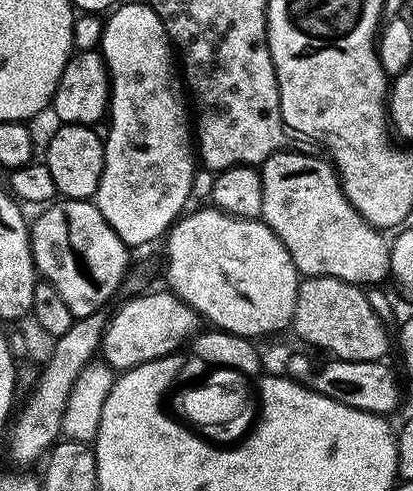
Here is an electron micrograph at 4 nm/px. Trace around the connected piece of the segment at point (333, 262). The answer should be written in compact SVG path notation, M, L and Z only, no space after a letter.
M277 151L261 162L263 178L262 220L285 243L289 255L297 263L307 261L307 277L339 278L360 287L377 285L389 271L390 240L380 230L374 229L347 201L340 185L339 174L326 156L310 157L307 153Z

